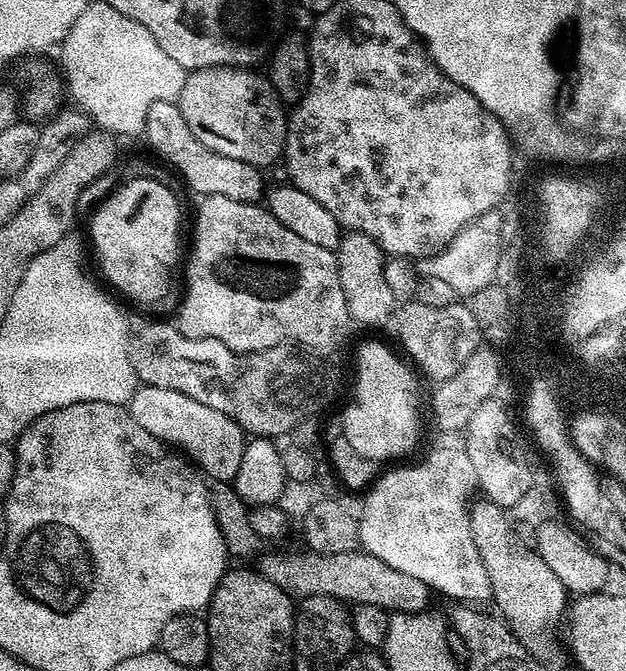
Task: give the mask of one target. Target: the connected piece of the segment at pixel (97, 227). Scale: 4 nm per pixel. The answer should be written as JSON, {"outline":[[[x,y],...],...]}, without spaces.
{"outline":[[[128,178],[92,216],[92,244],[104,276],[124,296],[152,304],[168,292],[172,271],[180,260],[180,204],[177,193],[162,182]]]}

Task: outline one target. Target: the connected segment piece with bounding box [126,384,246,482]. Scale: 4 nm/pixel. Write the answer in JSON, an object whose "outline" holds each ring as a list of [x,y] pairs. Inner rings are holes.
{"outline":[[[149,384],[137,387],[126,407],[142,430],[179,450],[205,477],[225,482],[235,481],[246,443],[246,433],[238,426],[238,422],[226,418],[226,414],[218,414],[218,410],[210,410],[210,406],[202,406],[202,402],[194,402],[194,398],[186,398],[186,394],[178,394],[178,390],[162,390]]]}

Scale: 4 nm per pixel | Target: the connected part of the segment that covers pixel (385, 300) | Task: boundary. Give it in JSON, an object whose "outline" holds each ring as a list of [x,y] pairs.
{"outline":[[[345,231],[340,238],[340,245],[334,249],[336,265],[340,271],[342,294],[346,294],[348,315],[353,321],[365,324],[368,328],[376,328],[393,319],[394,309],[398,301],[386,282],[384,262],[386,253],[370,238],[361,232]]]}

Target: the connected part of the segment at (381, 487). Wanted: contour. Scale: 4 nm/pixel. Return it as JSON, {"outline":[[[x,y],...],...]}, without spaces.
{"outline":[[[463,447],[440,448],[420,465],[396,468],[383,476],[367,489],[364,509],[358,512],[360,548],[378,562],[426,582],[433,593],[460,600],[456,602],[491,601],[490,574],[478,558],[478,546],[470,534],[466,496],[477,482]]]}

